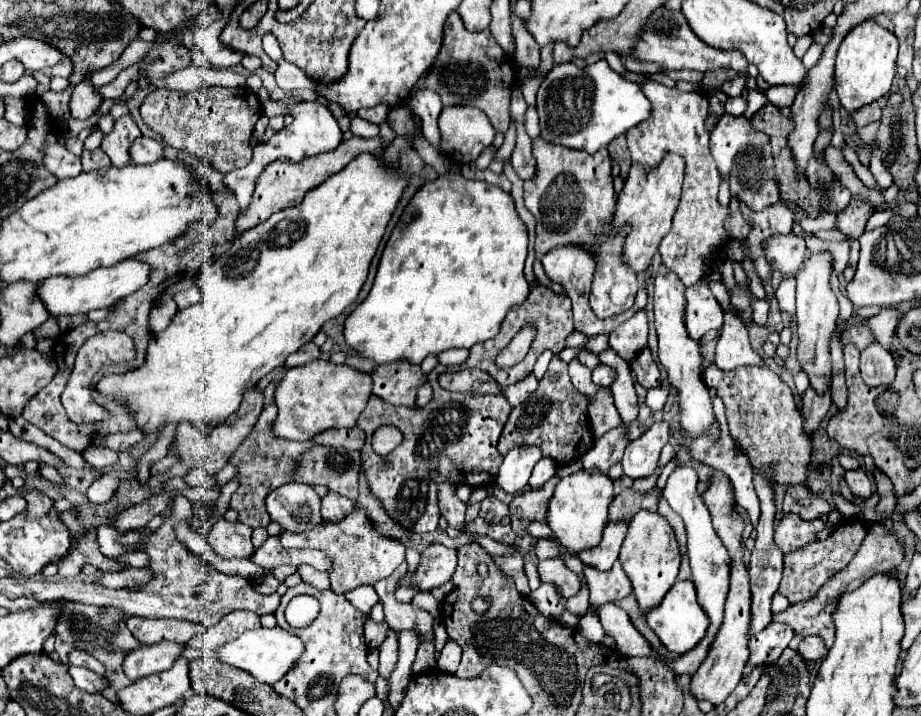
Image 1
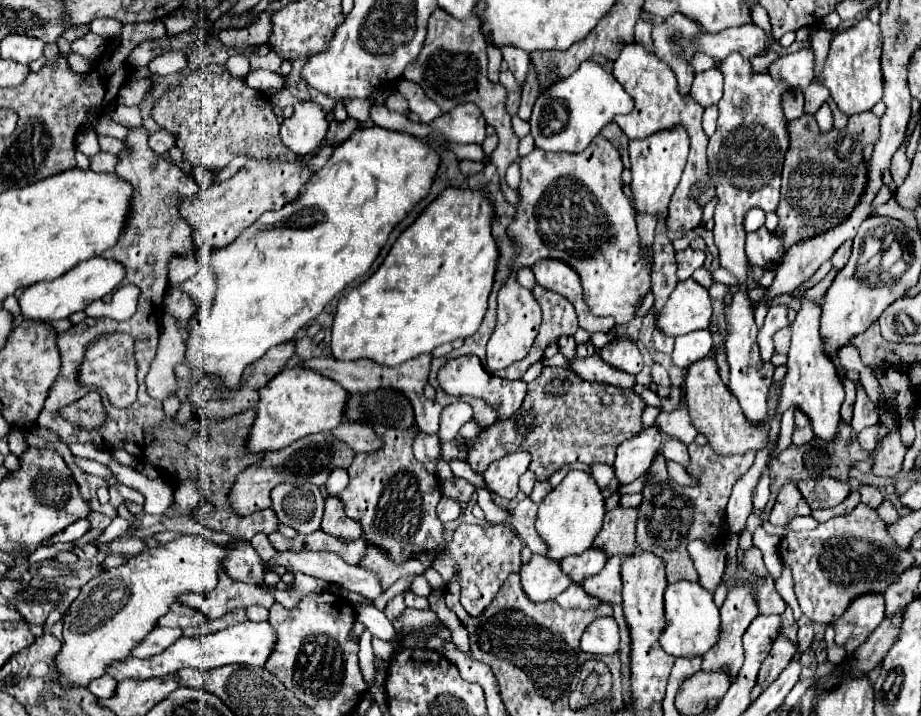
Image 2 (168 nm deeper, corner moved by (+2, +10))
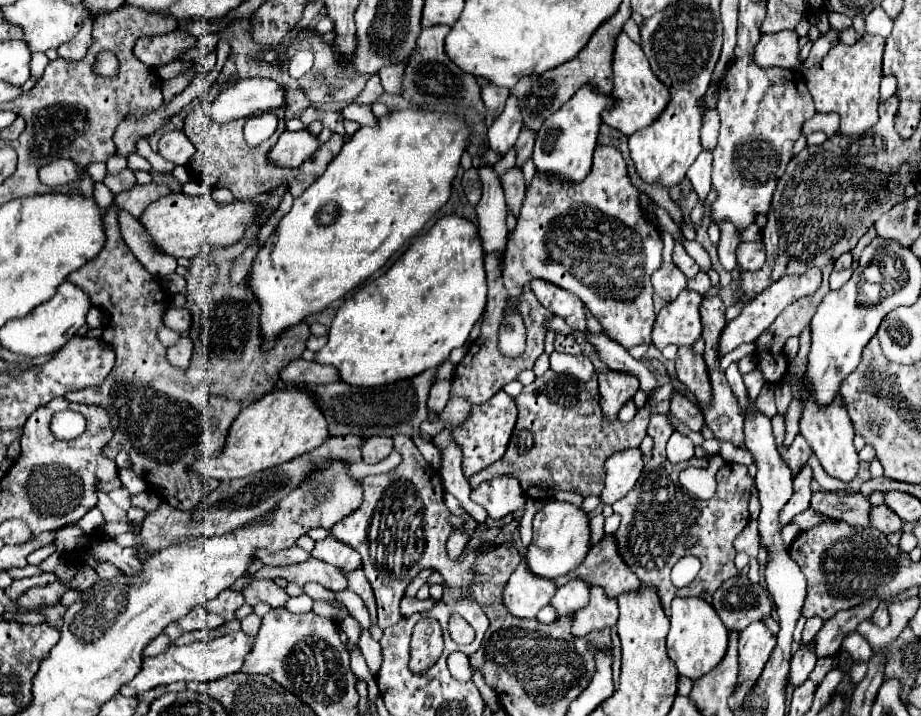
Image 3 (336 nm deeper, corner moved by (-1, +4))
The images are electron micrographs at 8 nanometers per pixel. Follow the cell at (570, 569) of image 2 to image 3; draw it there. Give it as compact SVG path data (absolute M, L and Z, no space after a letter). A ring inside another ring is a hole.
M573 578L573 582L559 586L551 604L555 606L559 616L565 616L569 612L575 614L579 608L583 608L589 602L589 590L591 590L591 586L587 582Z

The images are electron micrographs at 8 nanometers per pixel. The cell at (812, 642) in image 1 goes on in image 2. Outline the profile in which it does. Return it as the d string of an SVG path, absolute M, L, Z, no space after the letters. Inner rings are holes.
M802 624L798 628L798 644L800 644L800 650L806 652L810 648L812 640L814 640L814 628L812 628L812 624Z

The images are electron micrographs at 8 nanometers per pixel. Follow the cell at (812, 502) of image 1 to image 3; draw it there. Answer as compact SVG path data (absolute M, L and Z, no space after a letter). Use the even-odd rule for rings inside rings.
M813 492L811 508L831 518L839 518L849 526L869 526L869 500L861 494L845 492Z

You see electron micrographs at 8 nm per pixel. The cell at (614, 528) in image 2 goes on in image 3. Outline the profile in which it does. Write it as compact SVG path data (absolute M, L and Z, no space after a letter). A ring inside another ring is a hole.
M603 536L587 554L587 558L563 578L557 578L557 586L569 582L571 578L583 578L587 584L599 584L607 590L609 596L619 596L627 590L635 590L641 586L639 578L635 578L633 570L627 568L623 558L619 558L619 550L615 550L615 536Z

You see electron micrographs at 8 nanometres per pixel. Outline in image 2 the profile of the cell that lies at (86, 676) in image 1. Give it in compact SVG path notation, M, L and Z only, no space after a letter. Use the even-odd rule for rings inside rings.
M104 674L100 680L94 680L90 686L88 686L88 690L96 696L96 698L112 698L114 696L114 692L116 692L116 680L112 678L112 676L108 676L108 674Z

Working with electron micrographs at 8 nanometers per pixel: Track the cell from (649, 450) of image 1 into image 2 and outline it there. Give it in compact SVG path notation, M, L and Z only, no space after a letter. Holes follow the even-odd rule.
M644 428L636 438L622 442L616 450L614 474L618 484L630 484L640 478L652 464L658 448L662 444L662 434L658 428Z

